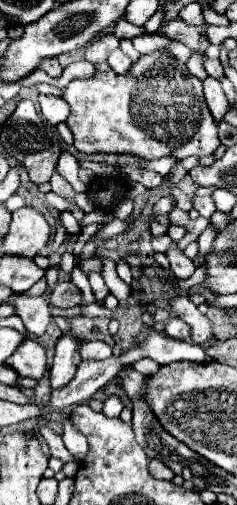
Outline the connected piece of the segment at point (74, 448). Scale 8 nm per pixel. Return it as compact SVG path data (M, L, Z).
M71 412L65 416L63 420L63 442L67 446L67 450L79 460L83 462L85 456L87 456L87 450L89 450L89 444L87 444L87 438L71 424Z

